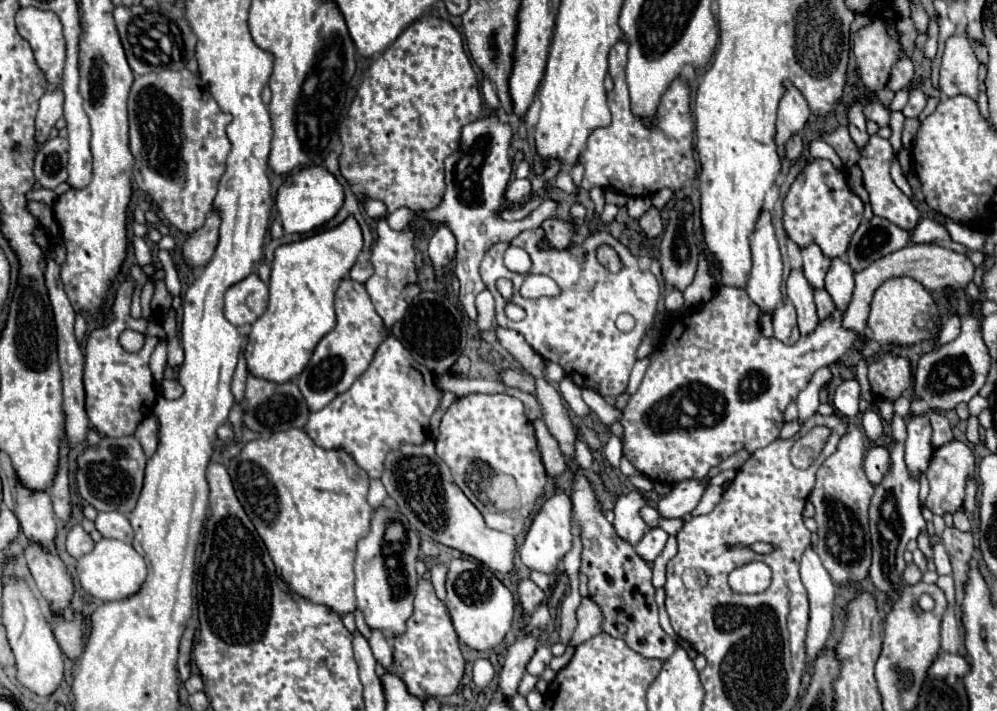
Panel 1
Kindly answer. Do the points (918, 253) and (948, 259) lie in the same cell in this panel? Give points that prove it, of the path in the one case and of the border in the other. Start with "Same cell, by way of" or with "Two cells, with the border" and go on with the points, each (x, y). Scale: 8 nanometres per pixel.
Same cell, by way of (933, 255)

